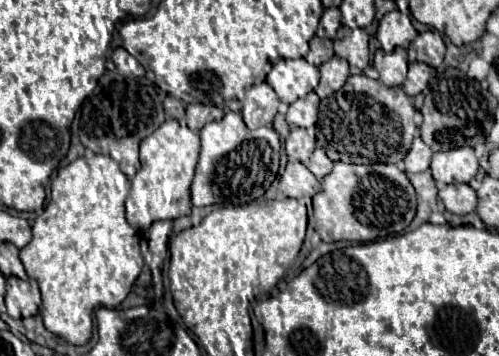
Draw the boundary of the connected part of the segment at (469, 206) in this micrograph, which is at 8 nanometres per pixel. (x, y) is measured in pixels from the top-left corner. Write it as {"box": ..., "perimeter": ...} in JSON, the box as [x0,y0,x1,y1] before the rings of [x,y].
{"box":[438,184,478,214],"perimeter":[[[448,184],[438,190],[438,198],[452,214],[470,214],[476,210],[478,196],[468,184]]]}

